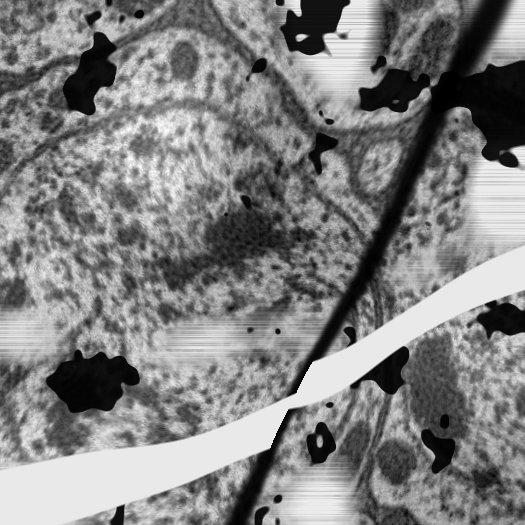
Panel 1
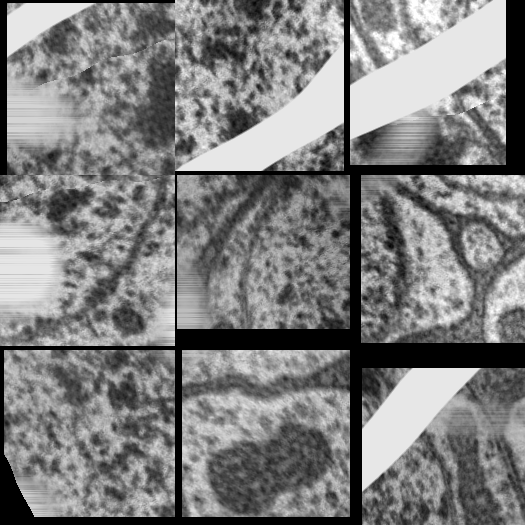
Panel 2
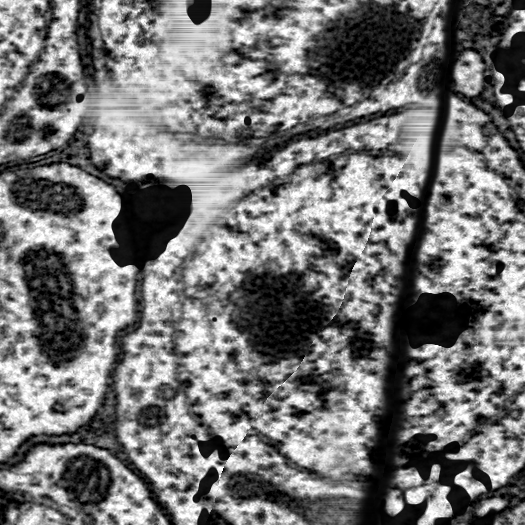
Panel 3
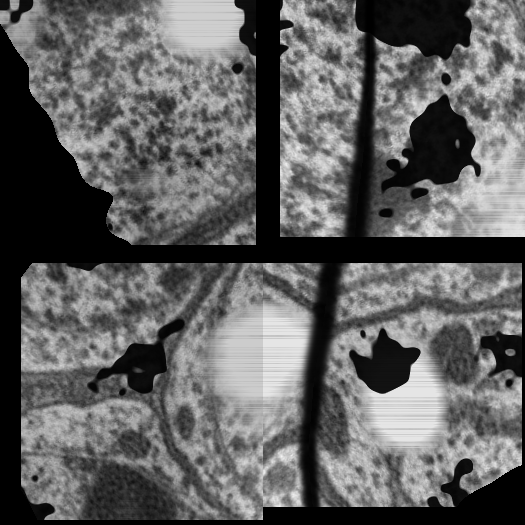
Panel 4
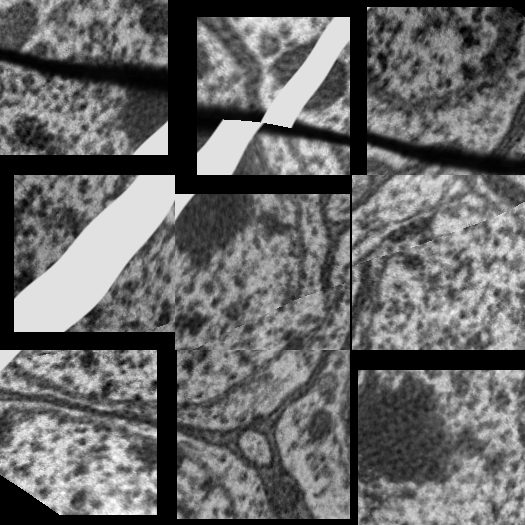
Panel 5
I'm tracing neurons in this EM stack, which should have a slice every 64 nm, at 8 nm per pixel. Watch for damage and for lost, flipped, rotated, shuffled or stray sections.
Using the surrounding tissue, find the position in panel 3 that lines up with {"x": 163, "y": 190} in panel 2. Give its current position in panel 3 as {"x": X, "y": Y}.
{"x": 296, "y": 470}

